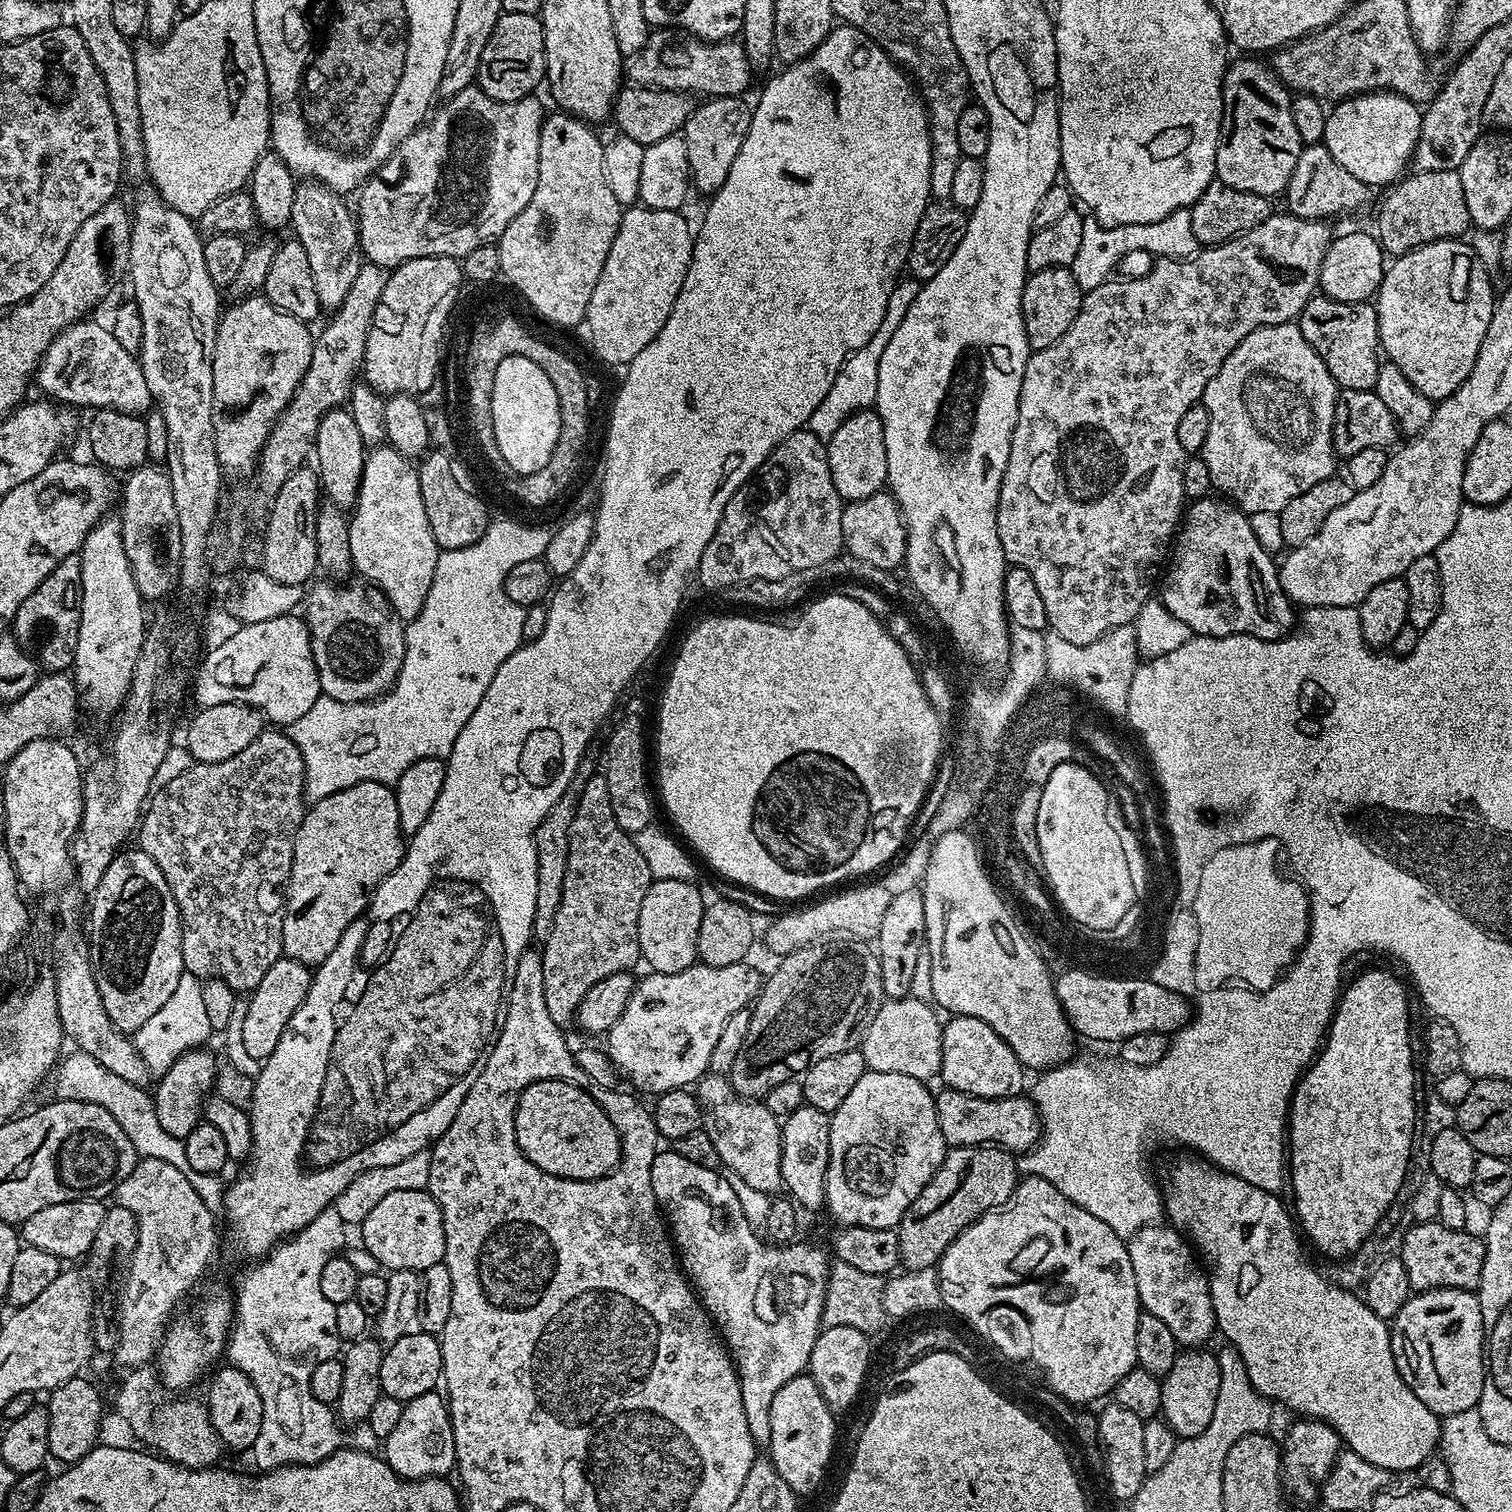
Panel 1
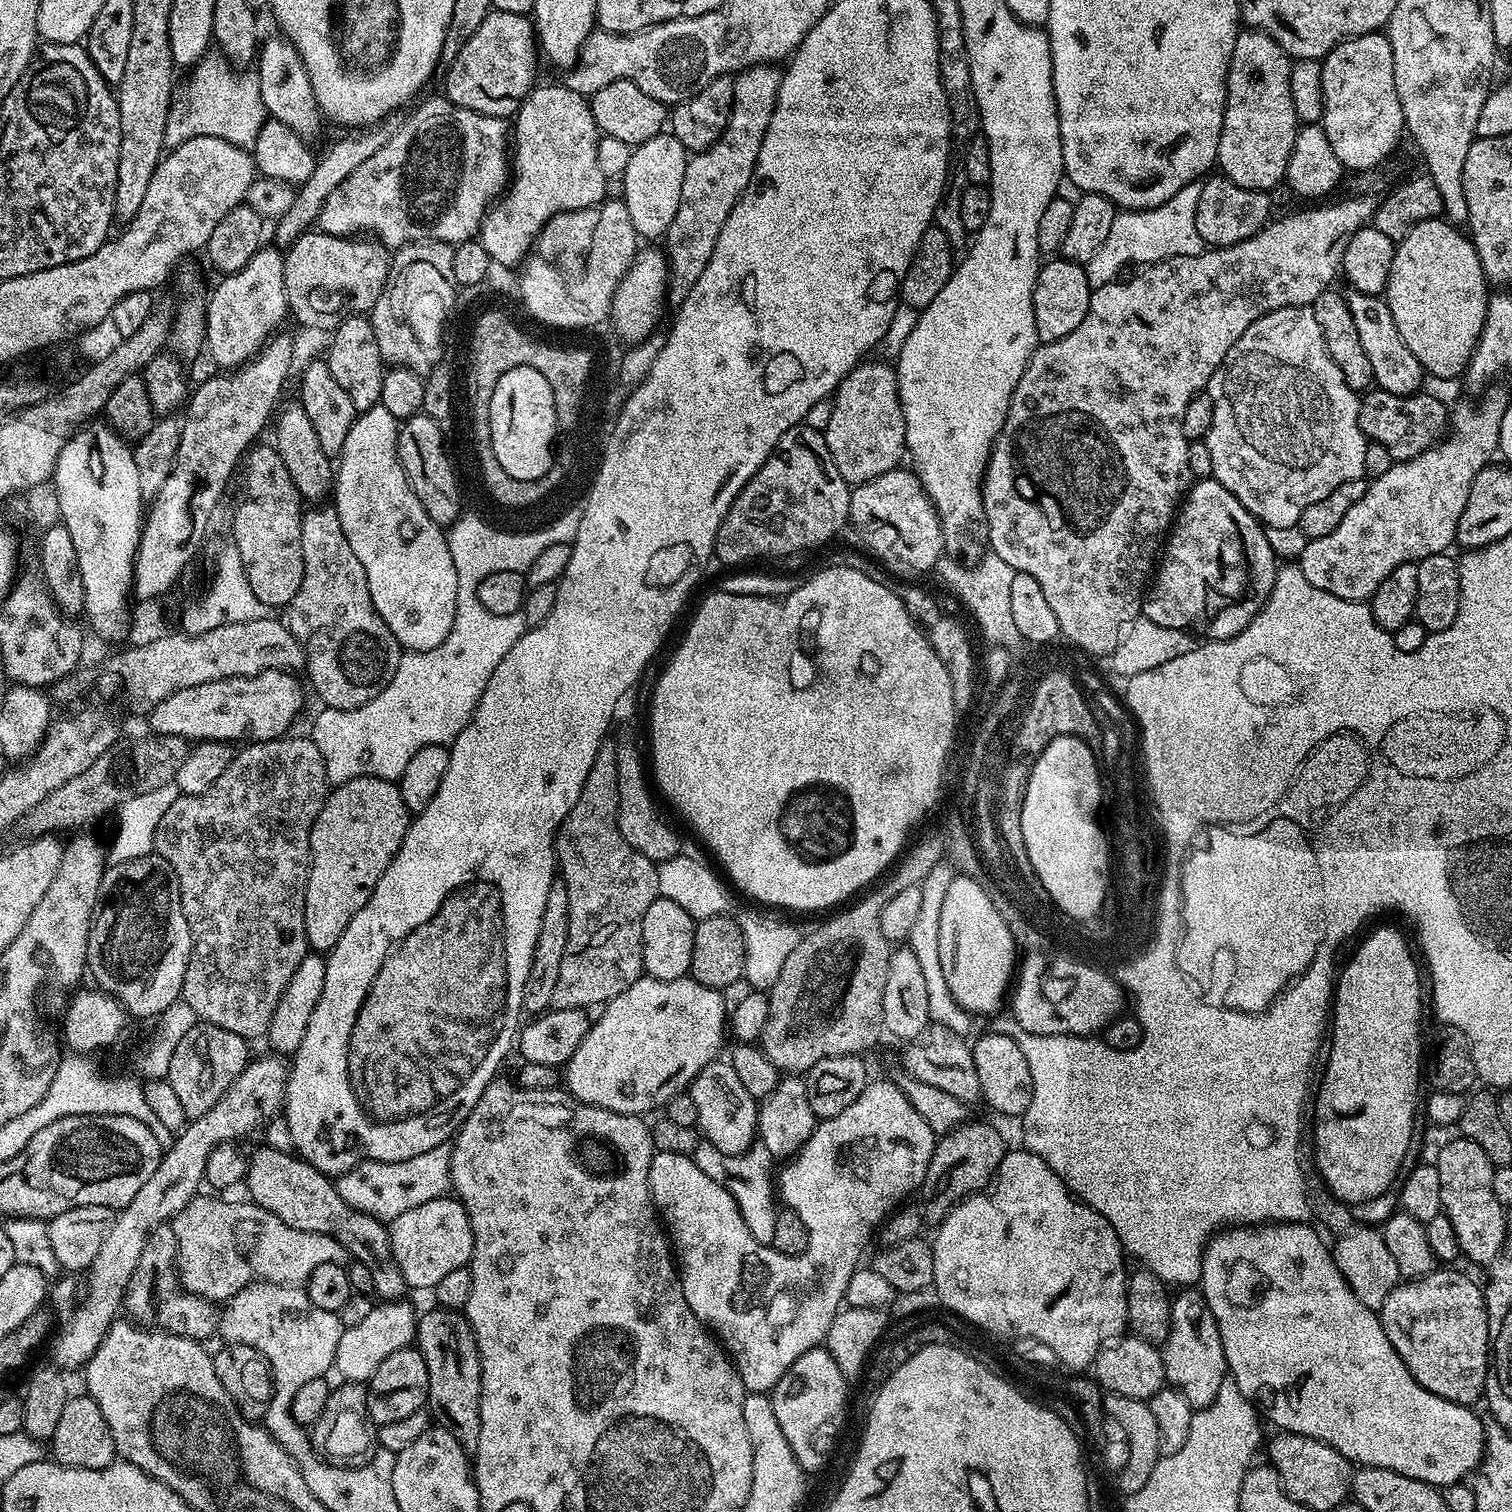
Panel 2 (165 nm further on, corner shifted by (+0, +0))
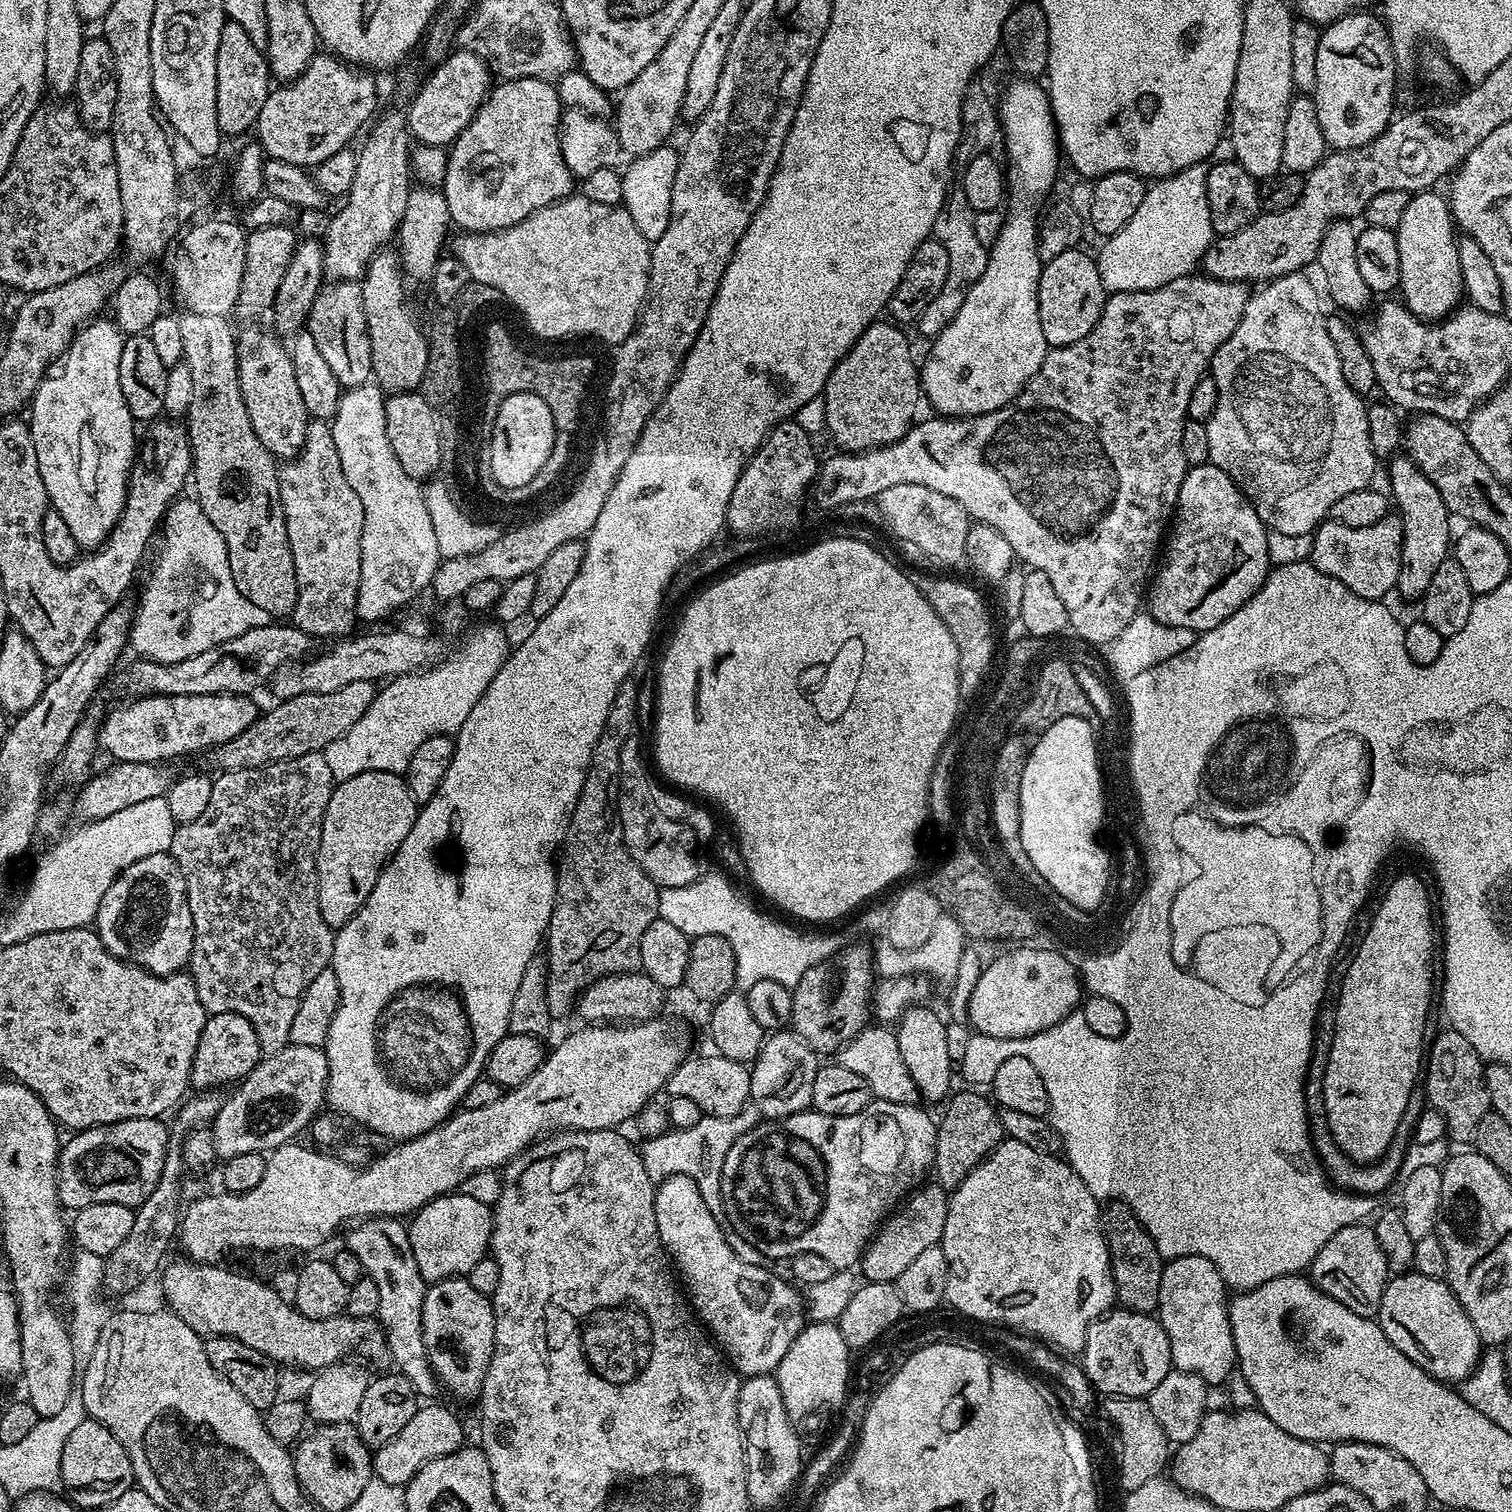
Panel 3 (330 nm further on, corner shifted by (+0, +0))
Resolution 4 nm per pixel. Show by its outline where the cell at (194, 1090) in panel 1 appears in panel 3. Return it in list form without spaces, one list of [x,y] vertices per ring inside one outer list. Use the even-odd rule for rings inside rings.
[[[211,1014],[202,1030],[202,1038],[198,1038],[198,1050],[192,1063],[191,1087],[196,1090],[220,1090],[223,1084],[235,1085],[248,1076],[261,1059],[258,1034],[254,1034],[254,1026],[250,1026],[242,1014]]]

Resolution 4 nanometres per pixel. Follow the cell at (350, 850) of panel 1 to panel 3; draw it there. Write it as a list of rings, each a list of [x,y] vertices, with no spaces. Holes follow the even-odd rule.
[[[367,772],[354,774],[354,778],[339,781],[330,794],[330,806],[326,806],[326,814],[322,822],[322,838],[316,855],[316,881],[318,882],[318,910],[322,910],[322,918],[338,930],[370,898],[370,890],[374,890],[374,882],[378,882],[380,872],[385,864],[406,842],[406,834],[410,834],[410,826],[414,826],[418,805],[408,789],[408,781],[403,775],[394,772]]]

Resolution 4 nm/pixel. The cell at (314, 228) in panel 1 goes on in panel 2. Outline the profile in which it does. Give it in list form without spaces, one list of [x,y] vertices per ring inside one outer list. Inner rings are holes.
[[[277,34],[259,45],[254,75],[258,78],[258,90],[262,94],[265,113],[271,119],[290,126],[303,140],[315,141],[315,136],[320,132],[322,113],[314,98],[314,86],[310,86],[310,74],[287,36]]]

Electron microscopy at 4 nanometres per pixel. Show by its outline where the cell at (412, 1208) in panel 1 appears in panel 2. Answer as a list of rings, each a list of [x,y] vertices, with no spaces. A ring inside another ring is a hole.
[[[445,1194],[439,1196],[437,1200],[422,1202],[422,1206],[414,1206],[414,1210],[406,1210],[406,1214],[398,1214],[398,1218],[391,1220],[387,1229],[392,1257],[409,1289],[435,1289],[436,1284],[442,1282],[442,1278],[446,1278],[446,1274],[450,1274],[450,1270],[469,1267],[474,1246],[470,1218],[466,1214],[464,1205],[451,1195]]]

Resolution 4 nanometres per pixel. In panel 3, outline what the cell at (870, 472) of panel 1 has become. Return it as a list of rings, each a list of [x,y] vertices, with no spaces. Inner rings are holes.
[[[877,322],[870,325],[862,335],[858,338],[858,342],[854,342],[854,346],[845,356],[836,363],[834,370],[830,374],[830,378],[826,382],[823,390],[824,405],[826,406],[826,422],[824,427],[827,435],[832,435],[836,439],[836,448],[846,452],[869,452],[872,448],[881,448],[887,444],[893,444],[902,439],[910,429],[914,421],[917,419],[916,407],[922,404],[922,389],[920,387],[920,368],[918,367],[918,360],[912,357],[912,348],[908,345],[908,340],[904,337],[905,329],[897,326],[895,323]]]

